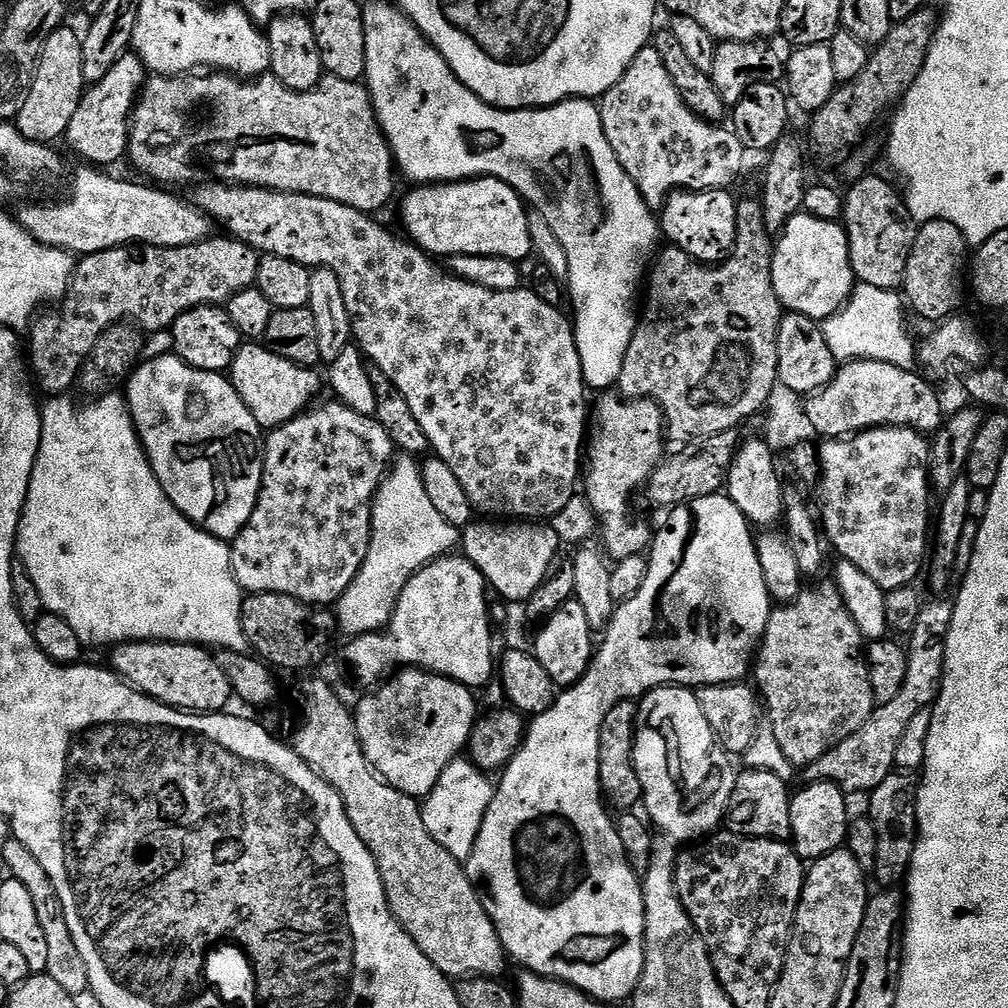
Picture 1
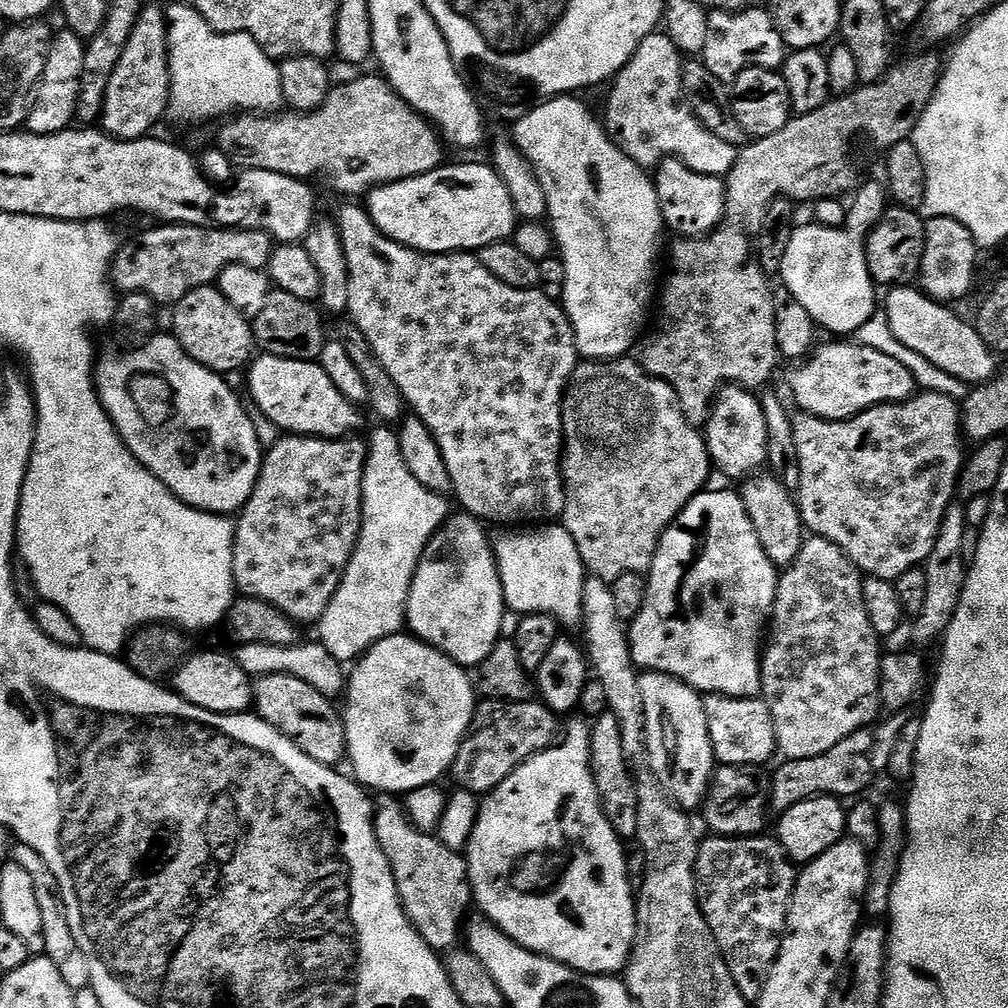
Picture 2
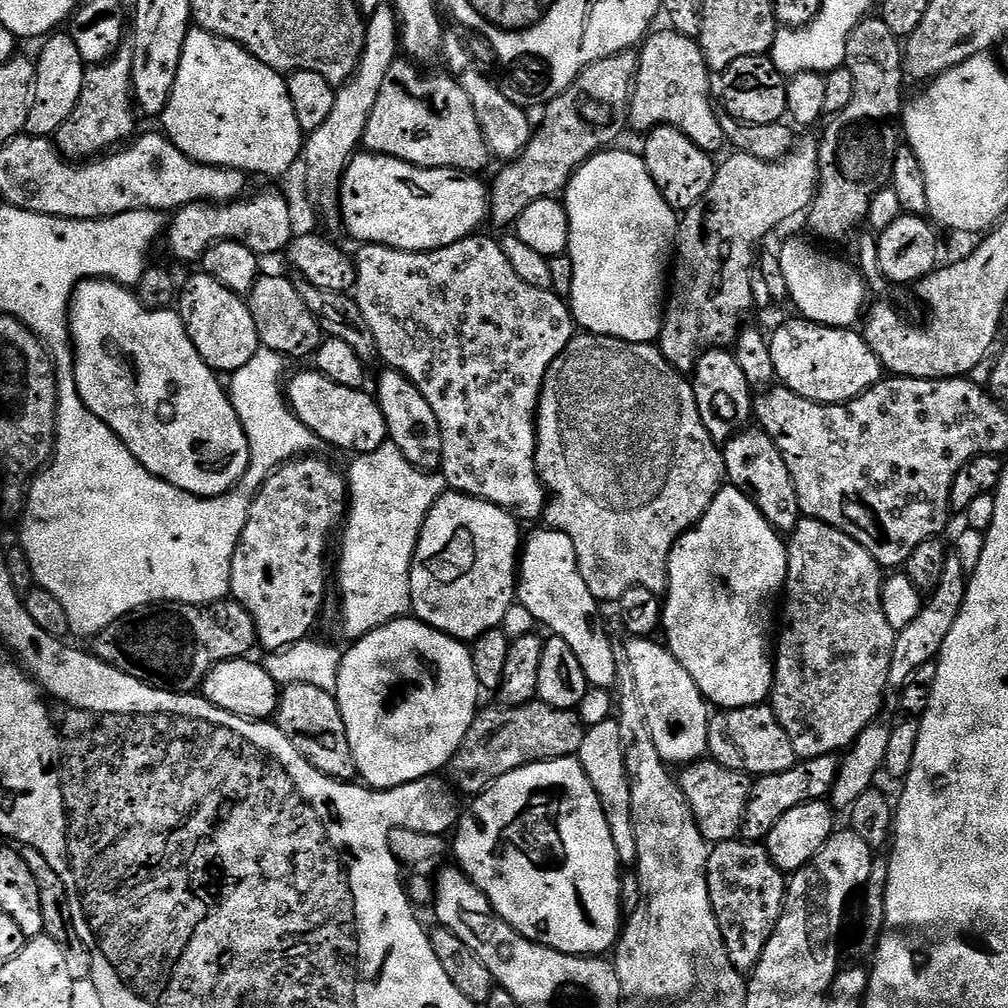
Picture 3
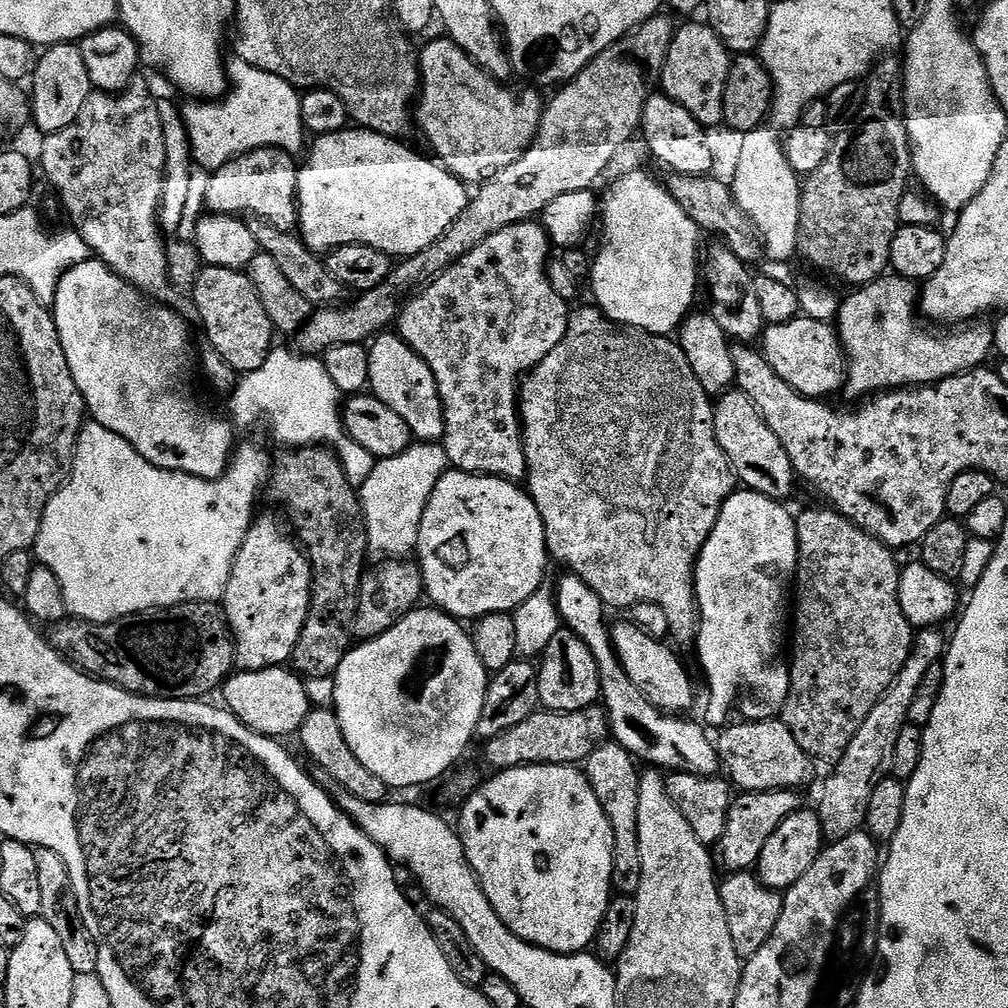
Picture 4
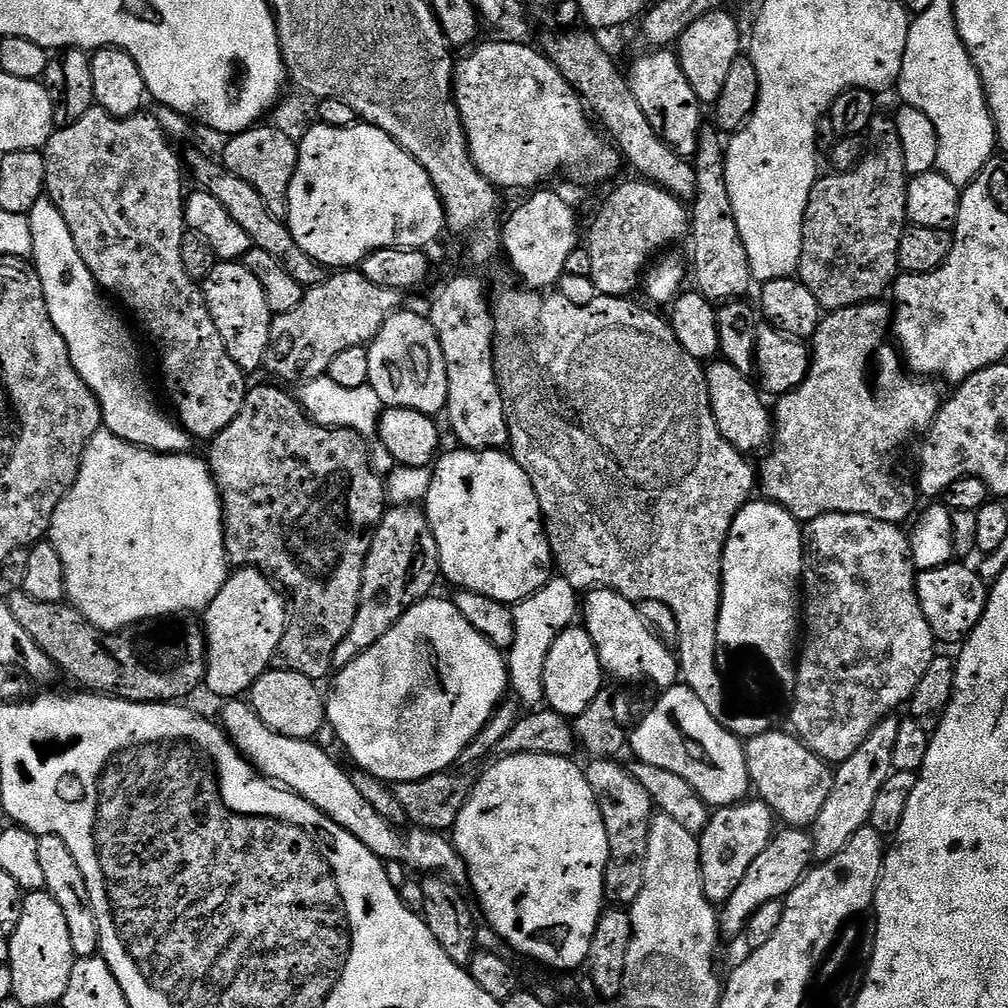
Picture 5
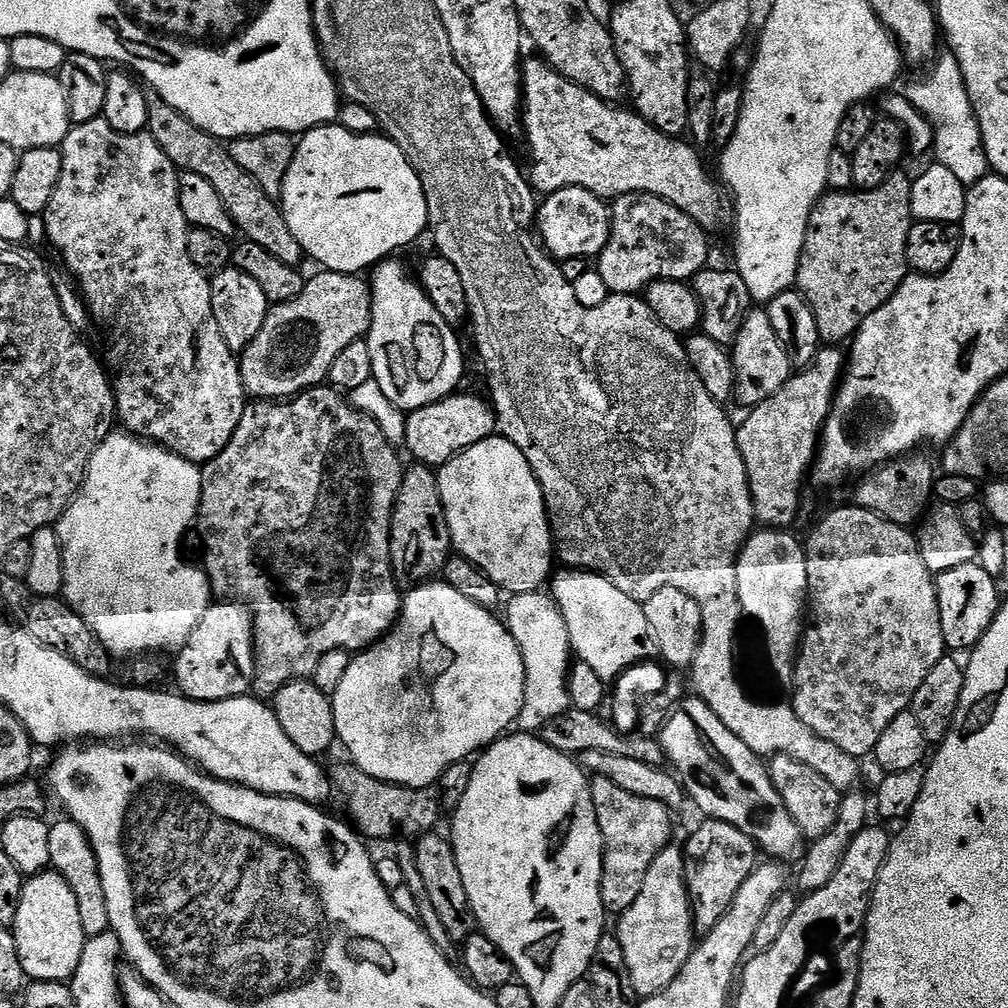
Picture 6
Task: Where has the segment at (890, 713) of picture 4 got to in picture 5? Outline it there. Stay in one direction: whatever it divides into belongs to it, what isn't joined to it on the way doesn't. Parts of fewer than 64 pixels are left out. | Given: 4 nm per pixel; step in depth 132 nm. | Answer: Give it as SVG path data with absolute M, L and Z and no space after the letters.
M895 715L877 722L874 730L870 730L866 742L862 742L862 746L858 746L858 750L854 750L854 754L850 754L850 758L846 758L846 762L835 769L830 798L826 798L826 806L822 806L818 818L810 826L814 842L812 854L817 861L823 862L834 858L834 854L842 854L850 838L854 838L858 830L868 827L870 809L874 807L878 790L882 790L882 782L886 782L894 770L892 759L899 725L900 720Z

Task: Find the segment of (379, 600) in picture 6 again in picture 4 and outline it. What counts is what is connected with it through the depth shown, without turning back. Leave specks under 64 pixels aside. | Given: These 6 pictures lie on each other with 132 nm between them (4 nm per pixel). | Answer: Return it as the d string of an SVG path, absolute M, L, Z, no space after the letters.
M324 446L292 448L281 452L284 453L277 460L275 457L271 465L266 493L268 492L269 498L278 507L284 508L283 515L295 539L312 563L312 604L308 608L308 617L302 626L298 646L294 646L292 651L290 664L301 677L313 676L314 679L320 680L323 676L331 677L336 673L338 666L344 660L344 655L354 644L360 579L366 571L364 556L369 555L364 511L360 505L357 489L353 488L352 483L348 481L348 475L344 472L340 457L335 452Z

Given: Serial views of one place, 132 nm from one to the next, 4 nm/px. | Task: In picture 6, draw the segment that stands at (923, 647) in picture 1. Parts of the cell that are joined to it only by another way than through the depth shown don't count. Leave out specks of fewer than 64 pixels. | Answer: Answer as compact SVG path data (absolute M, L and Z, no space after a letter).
M705 819L703 823L701 828L693 830L688 844L683 845L686 886L692 903L692 923L700 934L718 926L718 918L730 910L730 902L734 902L738 886L750 878L758 863L756 841L742 834L738 826L730 826L730 822L721 820Z

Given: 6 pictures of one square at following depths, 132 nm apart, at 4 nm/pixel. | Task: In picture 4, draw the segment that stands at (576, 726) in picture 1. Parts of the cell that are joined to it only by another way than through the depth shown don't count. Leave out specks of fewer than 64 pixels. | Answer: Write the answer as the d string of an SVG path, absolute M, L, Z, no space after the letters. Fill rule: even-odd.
M736 490L730 499L724 503L719 518L716 519L714 530L710 538L700 547L700 557L696 559L696 605L700 608L700 630L696 633L694 651L700 655L700 668L708 679L708 688L712 691L712 720L716 724L723 725L729 719L728 711L740 700L740 695L745 692L748 697L741 702L740 708L745 717L754 720L766 720L776 718L784 711L784 703L788 697L790 686L790 664L780 653L780 619L784 616L784 595L789 595L796 578L796 559L798 558L798 538L796 537L796 516L784 509L785 505L779 500L771 500L757 492ZM524 764L519 768L497 771L488 780L485 779L477 788L476 793L459 809L460 824L458 831L460 841L466 850L466 858L480 880L486 898L490 898L490 906L502 918L502 922L518 938L522 938L535 948L544 948L548 952L575 954L593 947L596 935L600 929L602 918L608 909L608 901L614 895L612 886L612 855L614 854L614 834L610 830L610 822L602 810L602 802L594 794L587 775L579 767L552 764Z

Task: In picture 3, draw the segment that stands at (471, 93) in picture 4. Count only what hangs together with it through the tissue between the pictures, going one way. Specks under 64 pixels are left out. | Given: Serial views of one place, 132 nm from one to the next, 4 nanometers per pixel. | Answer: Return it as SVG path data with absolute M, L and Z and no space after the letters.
M397 58L394 66L390 66L390 74L386 74L382 90L378 90L378 102L374 102L370 122L366 122L363 147L379 156L393 156L419 168L455 168L457 172L483 173L490 153L466 90L462 90L460 81L451 74L427 76L419 70L424 71L408 58Z

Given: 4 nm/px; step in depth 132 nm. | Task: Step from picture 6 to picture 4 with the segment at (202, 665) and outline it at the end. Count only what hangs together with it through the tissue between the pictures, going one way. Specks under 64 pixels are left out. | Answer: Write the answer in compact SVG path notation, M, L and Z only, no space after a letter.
M257 515L253 519L252 527L248 529L234 558L230 582L222 601L224 617L232 627L232 639L236 642L236 668L246 672L278 668L291 661L292 651L294 646L298 646L302 626L308 617L308 608L312 604L312 563L304 549L290 535L285 521L277 516Z

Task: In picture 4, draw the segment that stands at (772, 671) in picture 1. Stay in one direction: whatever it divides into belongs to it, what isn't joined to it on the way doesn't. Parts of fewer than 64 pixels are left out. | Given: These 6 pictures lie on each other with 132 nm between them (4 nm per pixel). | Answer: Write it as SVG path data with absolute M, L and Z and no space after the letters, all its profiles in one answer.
M808 508L804 513L796 516L796 537L798 538L798 558L796 559L796 578L794 581L794 596L796 592L796 629L792 632L792 656L790 652L790 686L788 687L788 697L784 703L782 719L784 725L794 734L794 742L806 750L806 754L811 756L813 761L828 760L835 762L846 754L846 746L850 746L850 738L858 734L858 726L866 722L866 714L874 710L878 698L886 694L886 690L894 682L898 670L906 666L906 658L910 658L912 653L912 641L914 639L914 629L912 623L902 614L902 606L898 602L898 582L900 581L901 565L896 564L893 549L887 548L875 536L864 532L847 520L835 510L824 508Z

